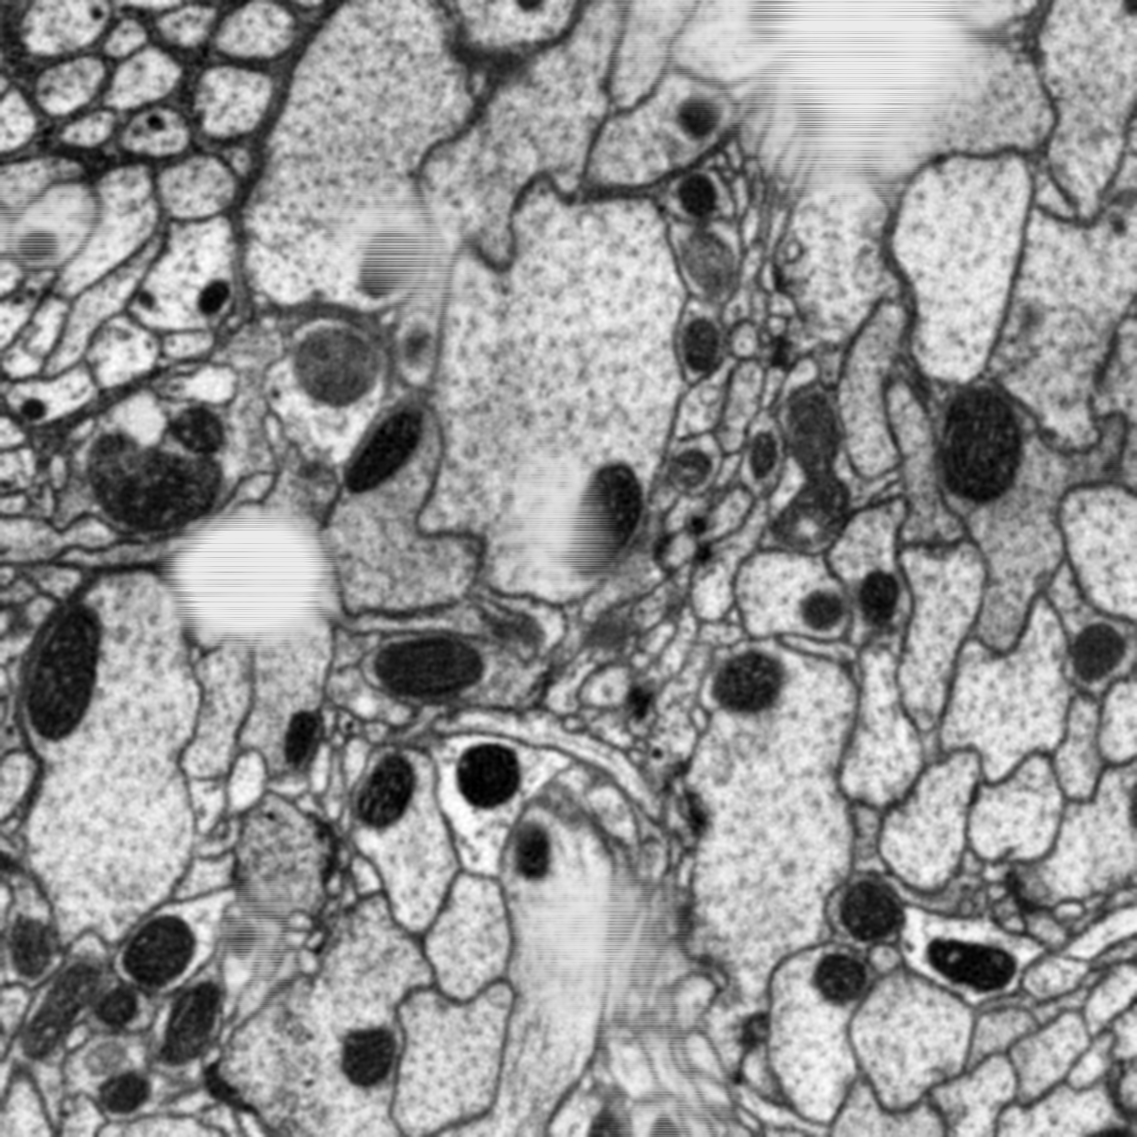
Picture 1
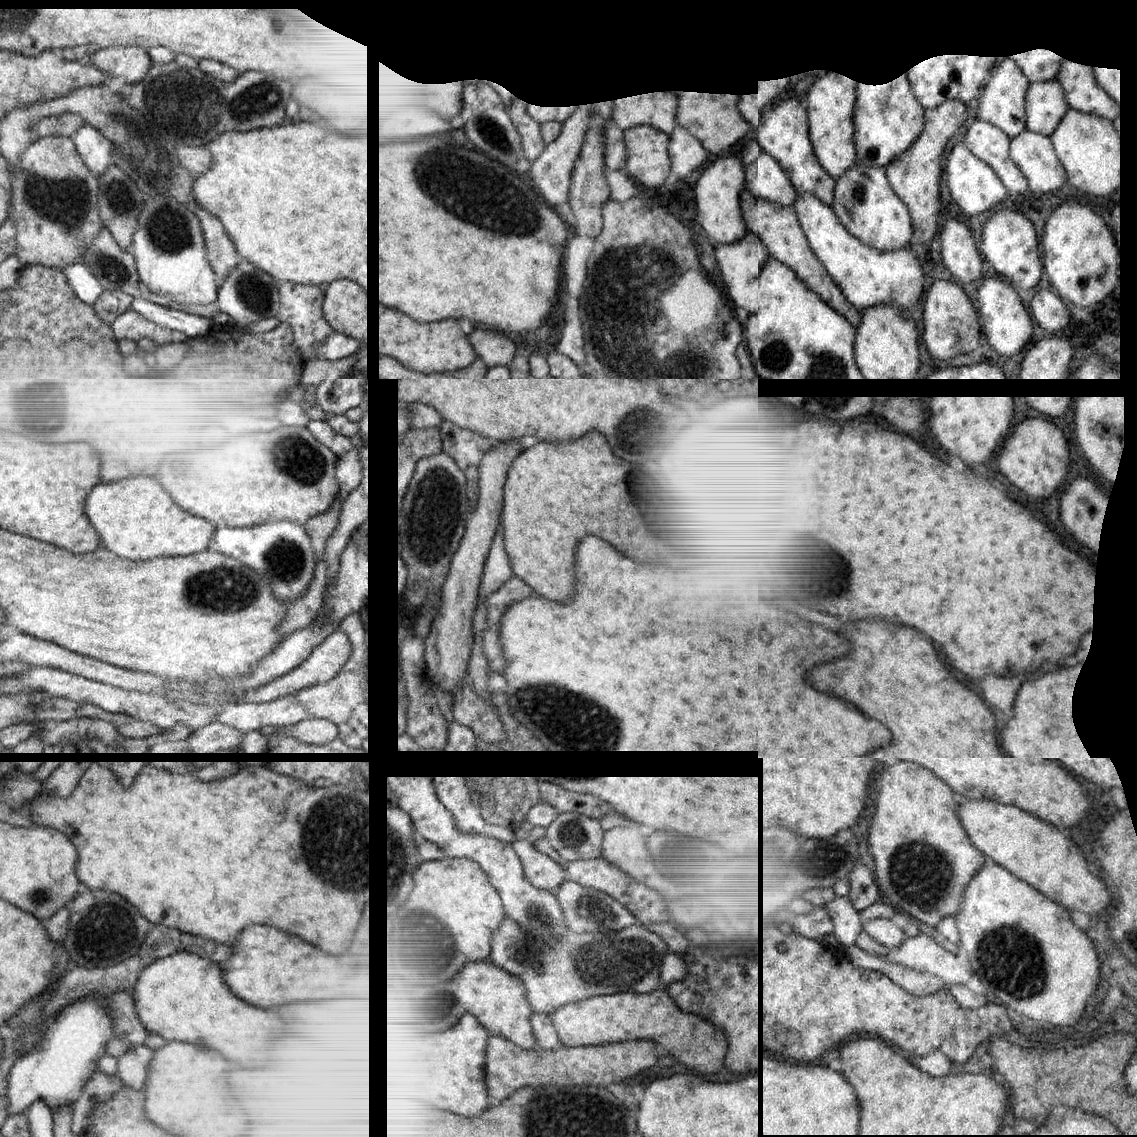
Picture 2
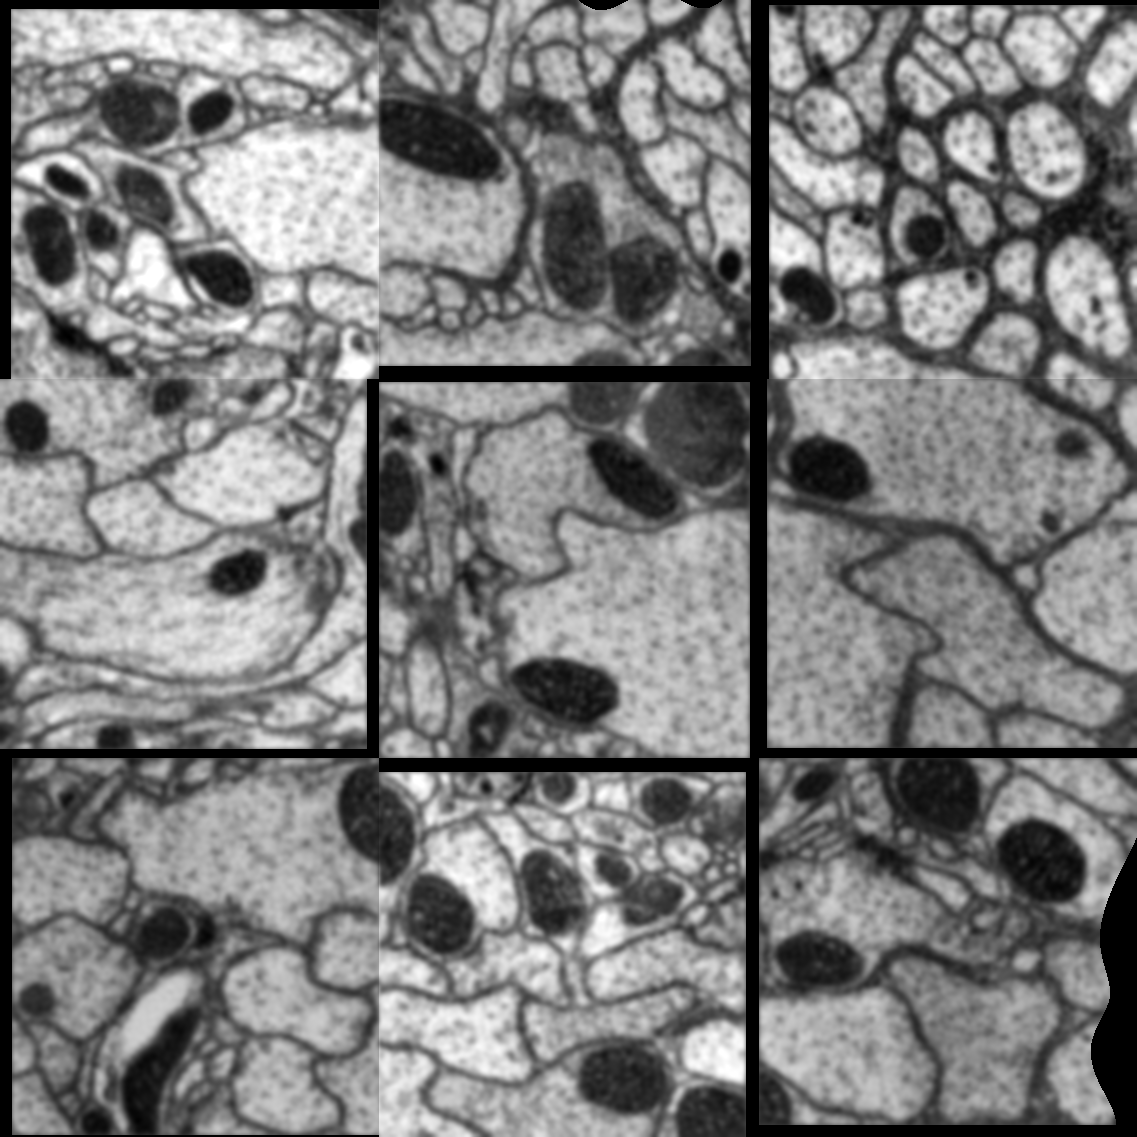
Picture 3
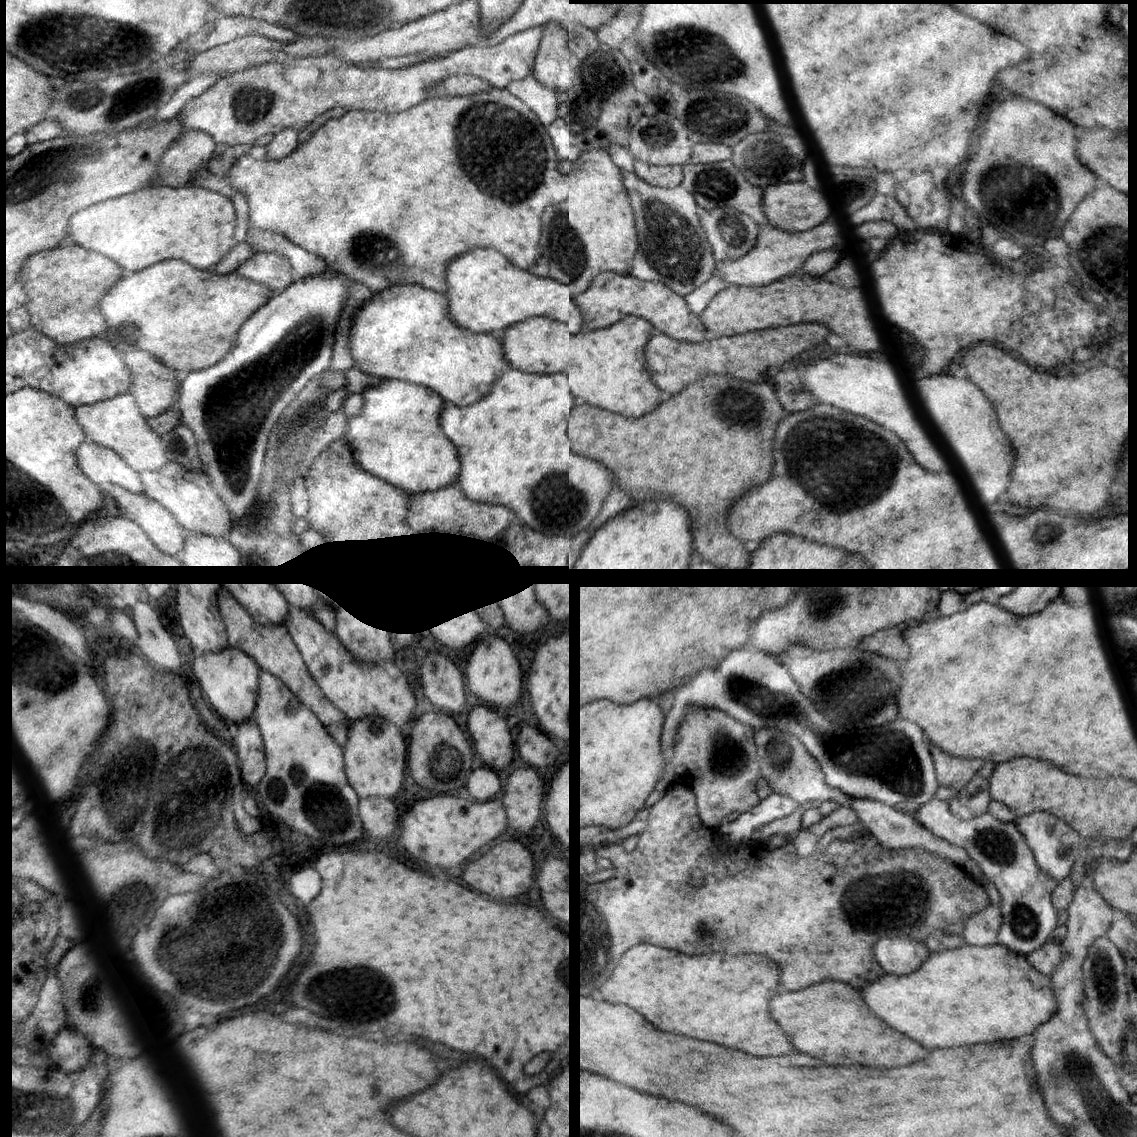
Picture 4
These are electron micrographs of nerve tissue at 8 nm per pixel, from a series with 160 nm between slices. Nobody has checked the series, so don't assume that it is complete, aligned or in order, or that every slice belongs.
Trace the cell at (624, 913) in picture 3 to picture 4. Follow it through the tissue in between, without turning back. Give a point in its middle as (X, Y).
(780, 254)

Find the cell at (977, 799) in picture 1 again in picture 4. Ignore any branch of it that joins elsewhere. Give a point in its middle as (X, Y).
(399, 436)

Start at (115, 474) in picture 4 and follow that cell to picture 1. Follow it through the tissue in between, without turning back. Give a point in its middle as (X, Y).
(1095, 1063)

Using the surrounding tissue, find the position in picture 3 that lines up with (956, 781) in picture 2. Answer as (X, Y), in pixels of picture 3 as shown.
(963, 685)

